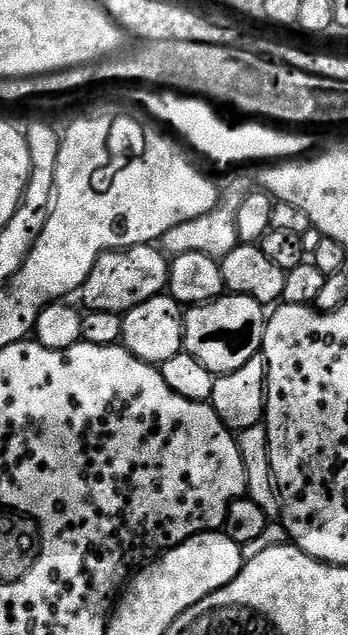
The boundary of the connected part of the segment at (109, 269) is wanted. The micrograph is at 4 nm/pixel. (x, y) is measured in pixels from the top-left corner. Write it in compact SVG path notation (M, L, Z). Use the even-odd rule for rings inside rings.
M156 244L136 245L130 249L114 249L102 253L91 267L91 275L79 290L80 304L88 311L111 311L124 314L147 299L162 296L169 283L170 258ZM85 304L85 305L84 305Z

